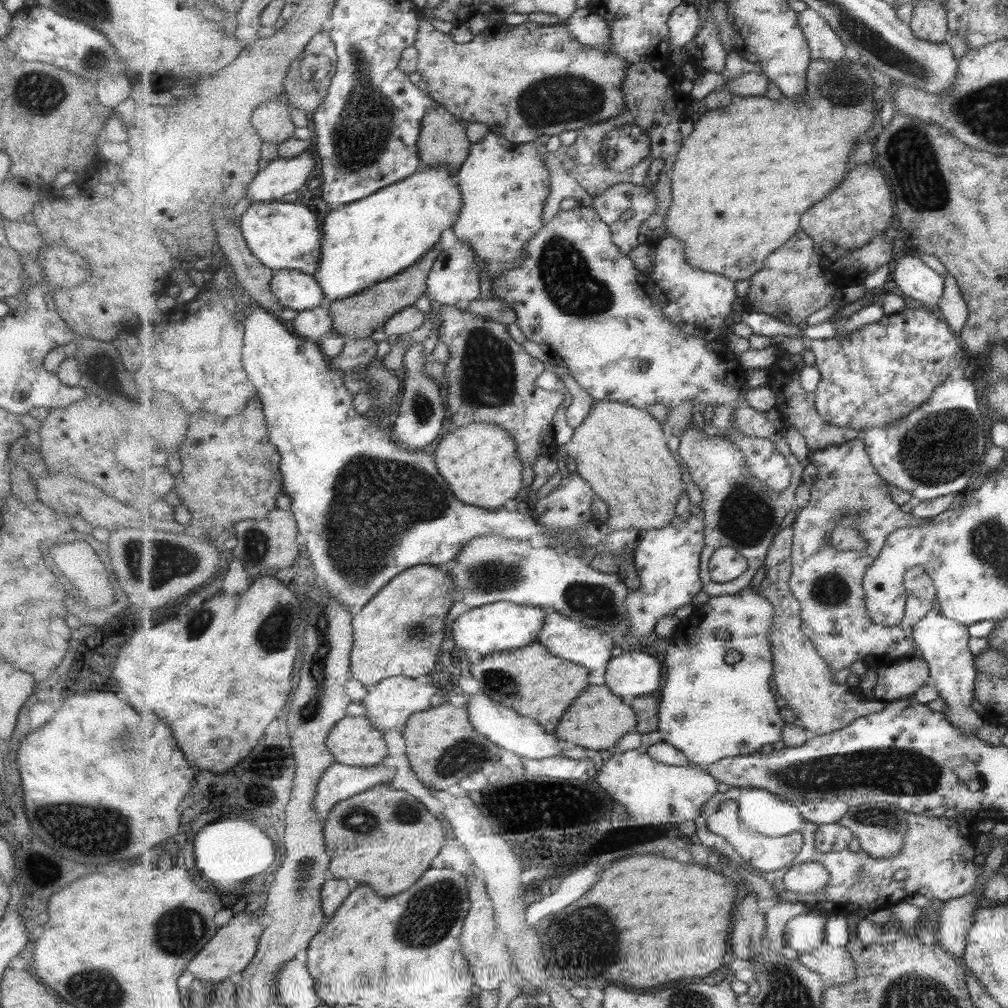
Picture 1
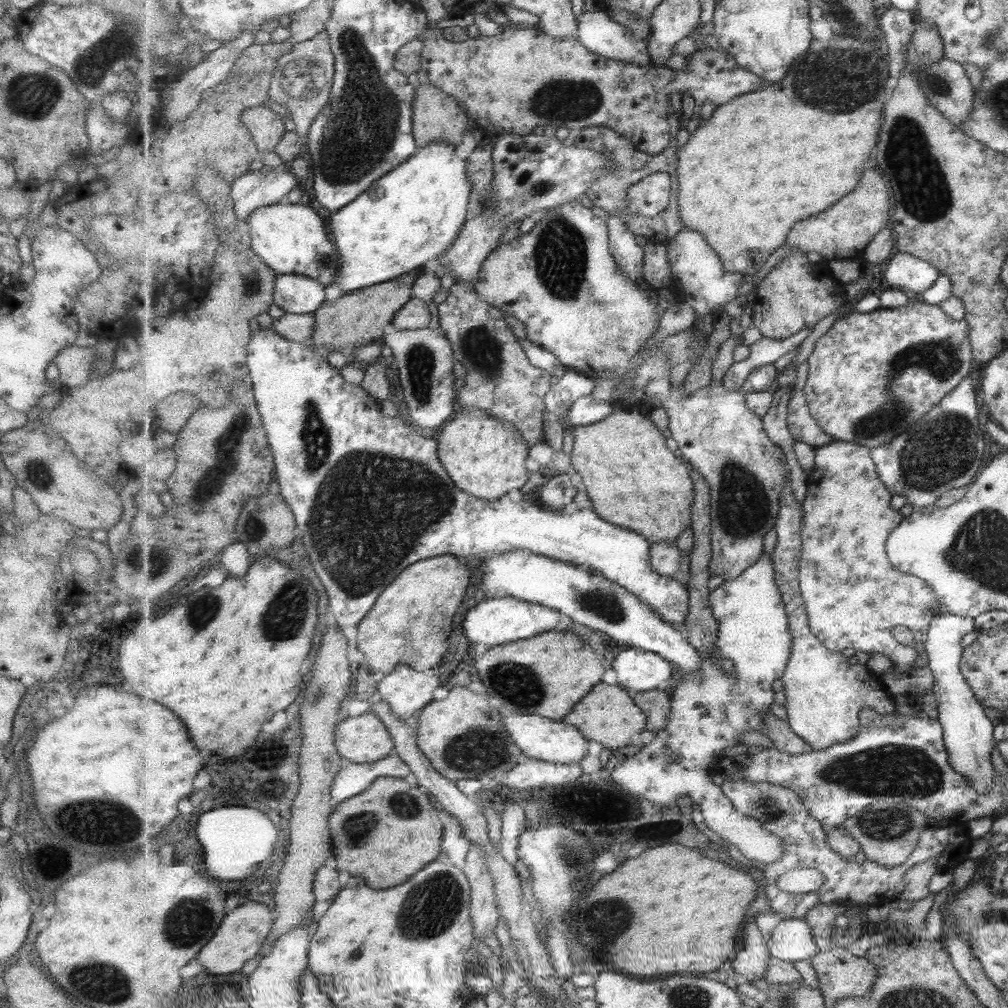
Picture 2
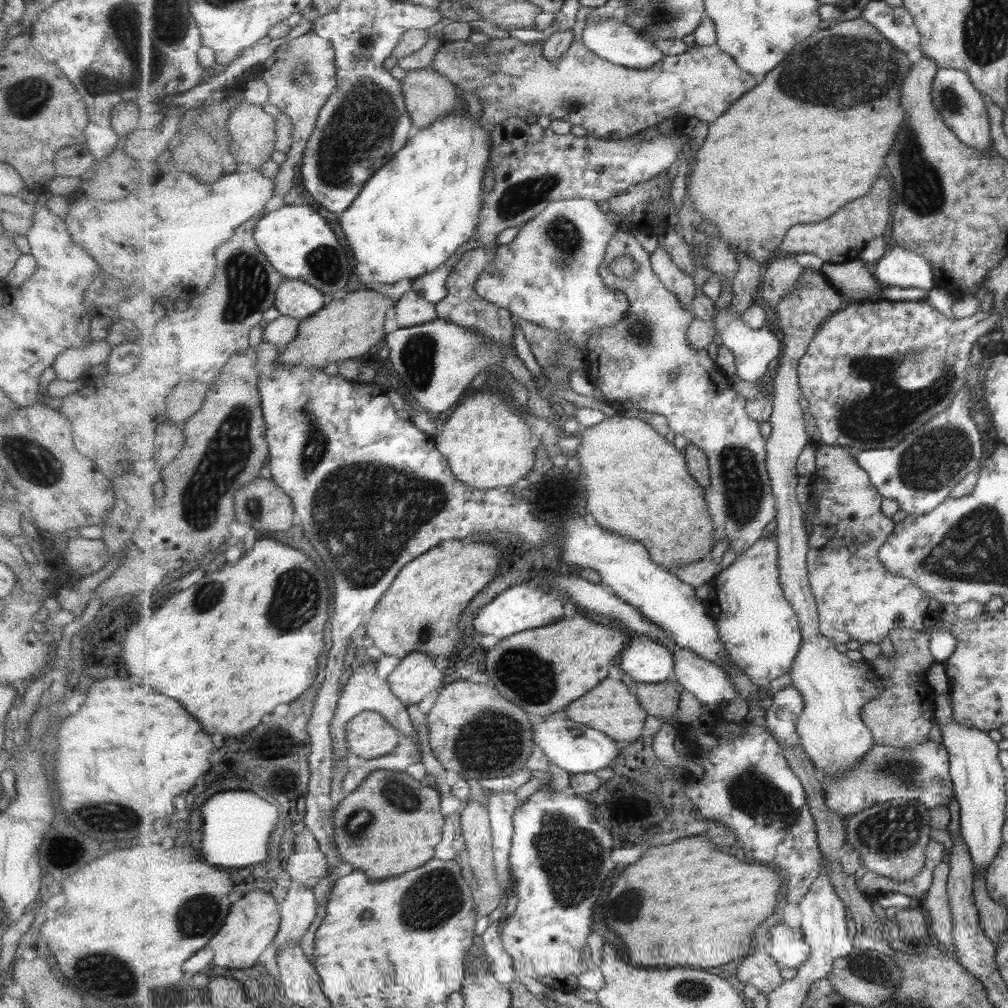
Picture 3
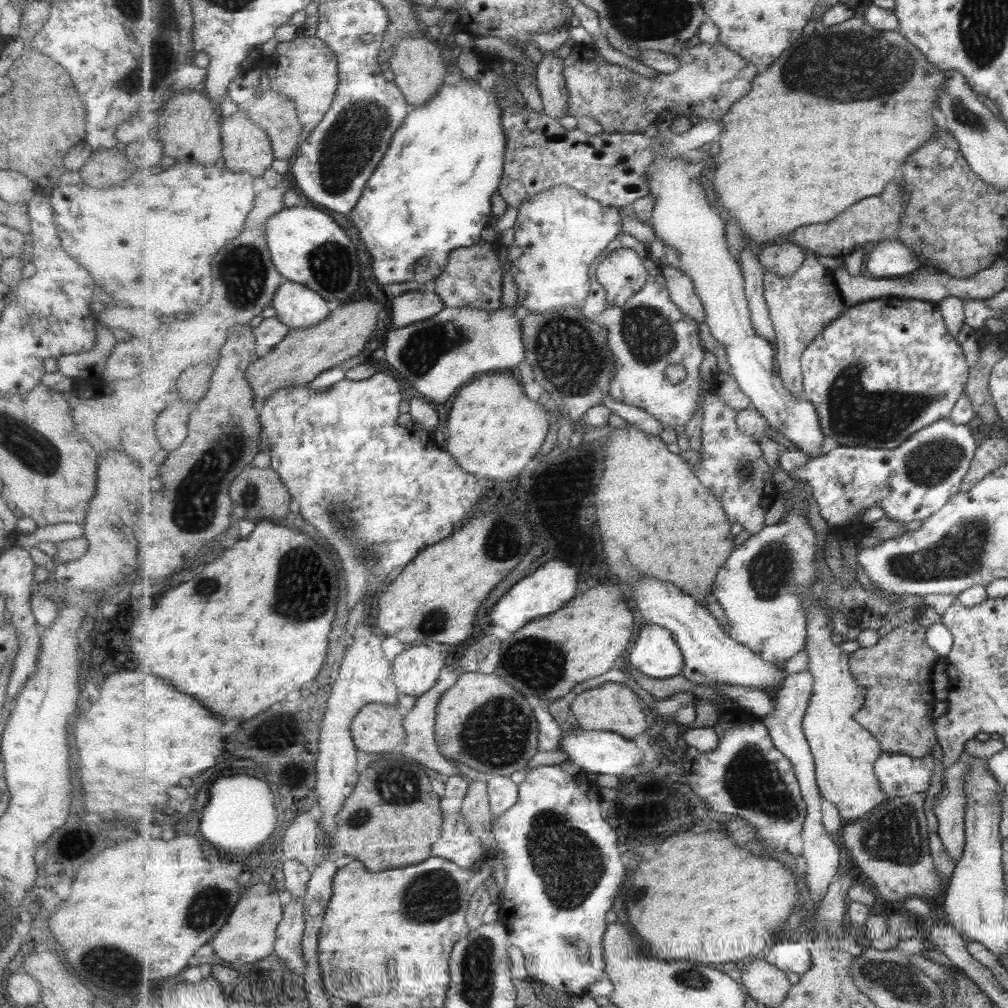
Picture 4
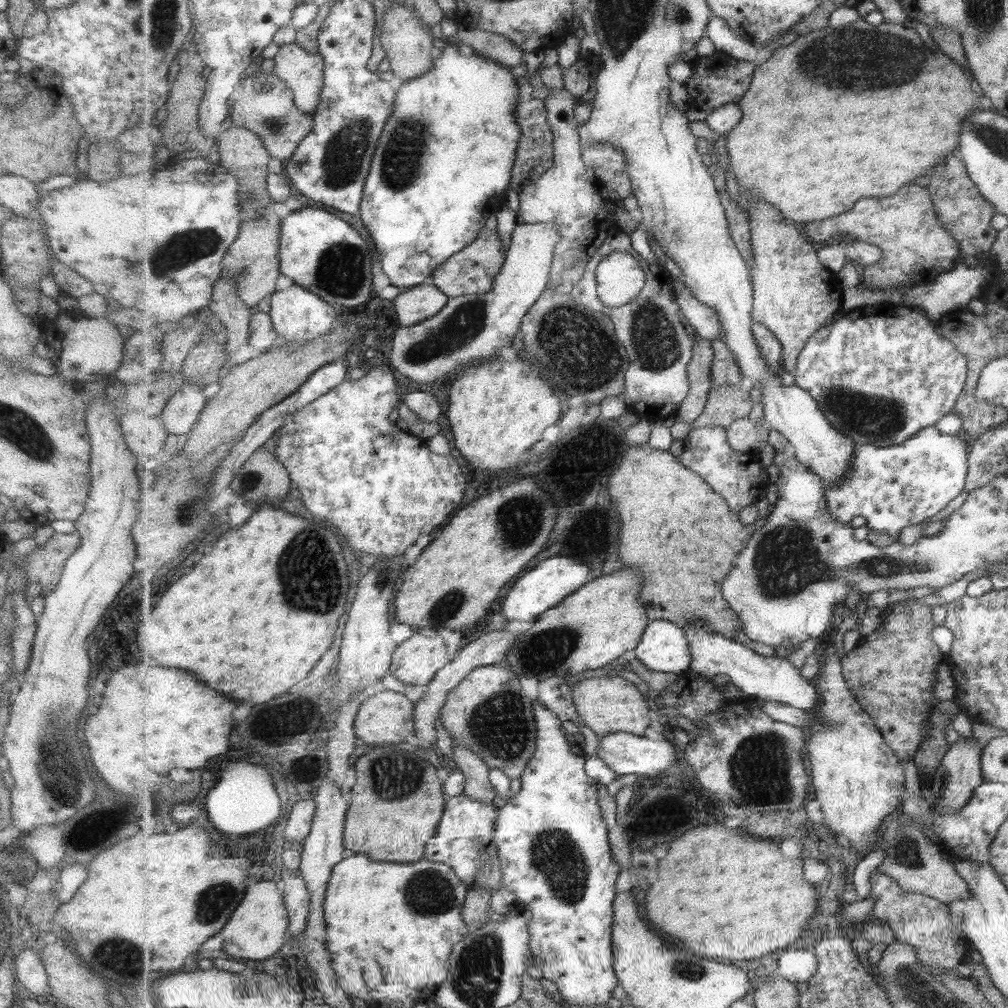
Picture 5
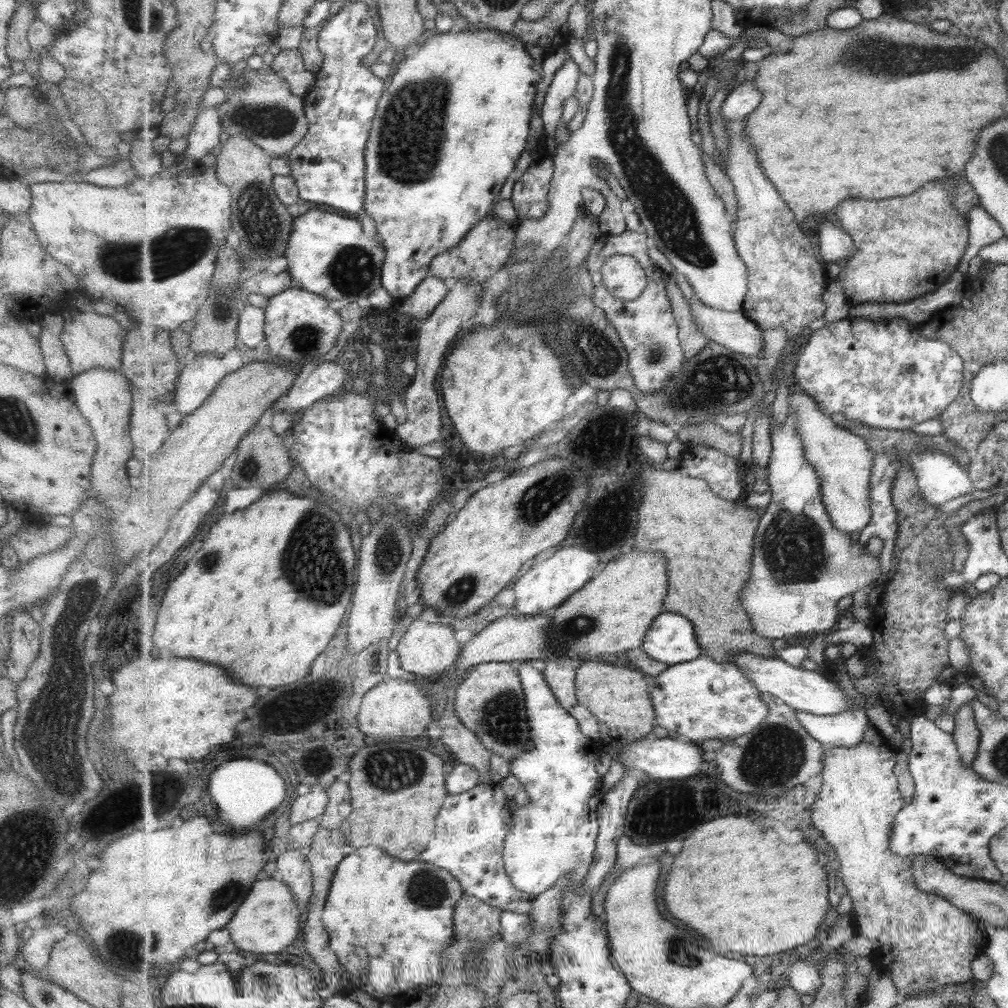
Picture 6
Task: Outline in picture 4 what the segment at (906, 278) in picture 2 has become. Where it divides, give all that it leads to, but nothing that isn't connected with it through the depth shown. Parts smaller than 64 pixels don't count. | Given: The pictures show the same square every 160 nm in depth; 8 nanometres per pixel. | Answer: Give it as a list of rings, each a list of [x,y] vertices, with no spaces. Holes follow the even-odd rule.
[[[883,241],[870,247],[866,267],[874,278],[903,278],[919,272],[923,264],[901,241]]]

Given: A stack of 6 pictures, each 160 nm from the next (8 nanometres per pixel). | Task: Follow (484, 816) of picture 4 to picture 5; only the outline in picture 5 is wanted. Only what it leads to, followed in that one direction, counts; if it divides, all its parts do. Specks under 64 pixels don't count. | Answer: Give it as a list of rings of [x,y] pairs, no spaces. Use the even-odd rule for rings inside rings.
[[[454,746],[454,761],[457,768],[465,773],[466,787],[464,794],[469,798],[475,798],[483,804],[494,804],[498,794],[494,784],[490,781],[490,772],[487,762],[481,760],[481,756],[473,749],[465,746]]]

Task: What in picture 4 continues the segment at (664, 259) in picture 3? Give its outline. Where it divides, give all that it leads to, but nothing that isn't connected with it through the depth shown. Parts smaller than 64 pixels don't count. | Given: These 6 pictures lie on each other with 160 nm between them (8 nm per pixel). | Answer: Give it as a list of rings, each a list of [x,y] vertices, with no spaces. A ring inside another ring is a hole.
[[[660,264],[660,268],[668,282],[668,289],[673,302],[681,312],[693,318],[697,323],[706,322],[706,310],[700,296],[695,292],[695,284],[684,280],[678,268],[669,264]]]

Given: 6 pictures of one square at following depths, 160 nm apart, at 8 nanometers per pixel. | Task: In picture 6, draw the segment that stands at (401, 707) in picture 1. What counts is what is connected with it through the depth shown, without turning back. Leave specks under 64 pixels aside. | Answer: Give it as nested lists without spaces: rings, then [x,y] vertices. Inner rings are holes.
[[[414,620],[406,628],[397,649],[402,667],[419,678],[441,674],[452,669],[460,659],[462,647],[459,640],[455,638],[455,628],[451,625]]]

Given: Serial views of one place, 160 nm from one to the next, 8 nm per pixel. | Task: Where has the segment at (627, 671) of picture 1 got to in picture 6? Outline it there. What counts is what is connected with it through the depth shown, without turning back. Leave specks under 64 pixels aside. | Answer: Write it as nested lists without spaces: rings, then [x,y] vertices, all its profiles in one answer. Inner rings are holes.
[[[667,610],[656,618],[641,648],[671,667],[704,654],[693,621],[681,613]]]

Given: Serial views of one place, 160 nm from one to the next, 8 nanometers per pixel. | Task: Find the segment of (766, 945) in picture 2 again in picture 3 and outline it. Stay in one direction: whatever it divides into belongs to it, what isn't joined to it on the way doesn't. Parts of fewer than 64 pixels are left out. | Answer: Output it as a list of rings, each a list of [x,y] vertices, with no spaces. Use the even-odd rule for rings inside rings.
[[[761,943],[757,946],[755,956],[743,958],[737,970],[737,977],[743,985],[753,985],[759,992],[769,995],[786,980],[781,978],[781,966],[768,954],[768,949]]]

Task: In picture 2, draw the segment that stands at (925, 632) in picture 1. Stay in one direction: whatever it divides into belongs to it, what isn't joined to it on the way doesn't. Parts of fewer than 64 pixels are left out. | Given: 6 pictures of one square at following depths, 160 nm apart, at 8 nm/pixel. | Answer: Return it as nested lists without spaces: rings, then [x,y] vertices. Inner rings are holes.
[[[941,612],[932,621],[930,626],[930,633],[925,642],[928,648],[928,667],[934,672],[935,681],[935,700],[937,702],[938,720],[945,730],[944,742],[945,749],[948,750],[948,761],[951,763],[953,769],[957,774],[964,776],[969,789],[973,789],[975,793],[985,793],[991,789],[993,785],[993,766],[991,766],[991,750],[995,746],[993,738],[991,738],[991,730],[993,730],[993,724],[985,718],[983,714],[983,707],[976,701],[976,697],[973,696],[972,689],[968,687],[967,681],[964,680],[964,676],[960,673],[960,656],[963,647],[959,645],[959,639],[963,634],[975,630],[973,617],[964,617],[959,615],[952,615],[949,613]]]

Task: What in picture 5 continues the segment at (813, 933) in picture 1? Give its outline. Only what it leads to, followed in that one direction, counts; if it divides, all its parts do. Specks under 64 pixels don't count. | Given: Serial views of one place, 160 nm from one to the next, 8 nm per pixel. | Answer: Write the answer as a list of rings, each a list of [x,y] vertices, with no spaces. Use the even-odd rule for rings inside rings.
[[[785,949],[785,954],[779,960],[779,970],[789,982],[807,982],[817,974],[819,968],[818,956],[814,951]]]

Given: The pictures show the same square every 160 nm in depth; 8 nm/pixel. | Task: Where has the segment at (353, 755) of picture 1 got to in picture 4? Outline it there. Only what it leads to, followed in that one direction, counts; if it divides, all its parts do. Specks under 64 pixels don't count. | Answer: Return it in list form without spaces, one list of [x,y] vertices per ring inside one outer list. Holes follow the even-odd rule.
[[[371,703],[364,706],[352,724],[356,748],[382,755],[403,746],[407,737],[404,717],[397,705]]]

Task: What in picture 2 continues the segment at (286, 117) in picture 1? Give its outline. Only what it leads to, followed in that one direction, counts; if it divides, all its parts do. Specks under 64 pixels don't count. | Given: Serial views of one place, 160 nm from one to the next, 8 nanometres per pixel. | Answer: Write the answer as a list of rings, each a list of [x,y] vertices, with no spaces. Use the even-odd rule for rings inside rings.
[[[257,105],[242,112],[242,122],[253,135],[260,154],[274,152],[287,130],[273,105]]]

